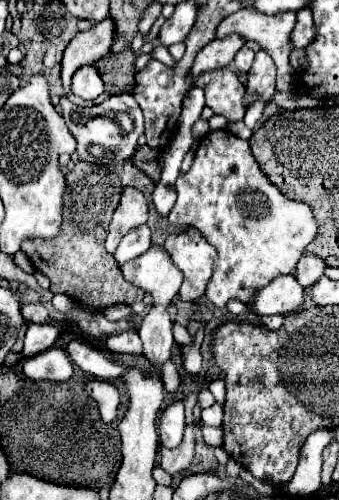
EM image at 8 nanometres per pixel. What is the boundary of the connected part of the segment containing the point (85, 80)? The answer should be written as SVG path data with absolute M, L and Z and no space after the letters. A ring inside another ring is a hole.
M88 64L76 70L72 76L72 94L84 98L84 100L94 100L104 92L104 84L100 80L100 74L96 72L96 66Z

